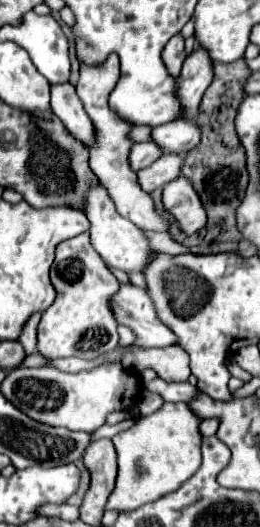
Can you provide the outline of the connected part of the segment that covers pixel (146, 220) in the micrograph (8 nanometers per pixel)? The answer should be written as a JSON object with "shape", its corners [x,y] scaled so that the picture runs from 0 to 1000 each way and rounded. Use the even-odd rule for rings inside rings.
{"shape":[[[423,104],[408,112],[408,120],[385,127],[331,127],[331,123],[308,127],[308,154],[292,161],[292,176],[369,245],[369,268],[362,268],[362,275],[338,279],[346,283],[338,313],[369,328],[369,336],[400,347],[400,355],[415,359],[415,366],[446,389],[446,400],[469,412],[500,416],[515,427],[531,427],[554,438],[631,438],[638,442],[646,427],[654,427],[646,416],[631,416],[631,408],[600,404],[585,374],[538,359],[538,351],[523,343],[523,328],[492,313],[492,294],[500,294],[508,271],[485,252],[500,249],[500,237],[485,230],[454,226],[415,203],[415,176],[438,169],[454,146],[462,146],[462,123],[454,123],[446,104]]]}

